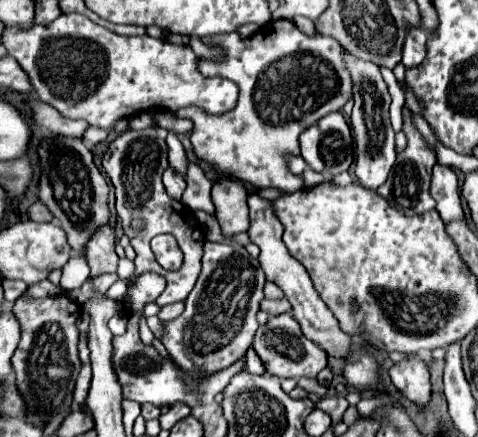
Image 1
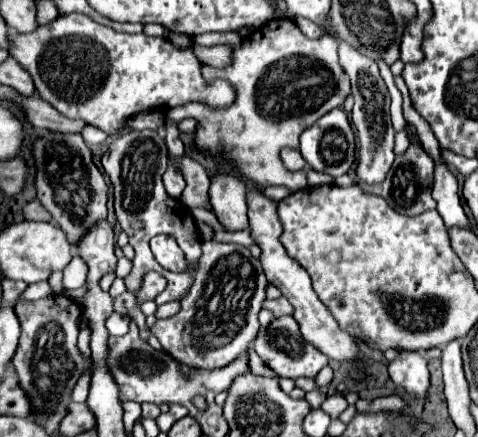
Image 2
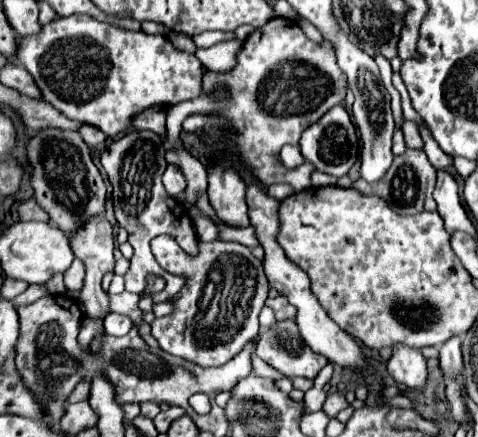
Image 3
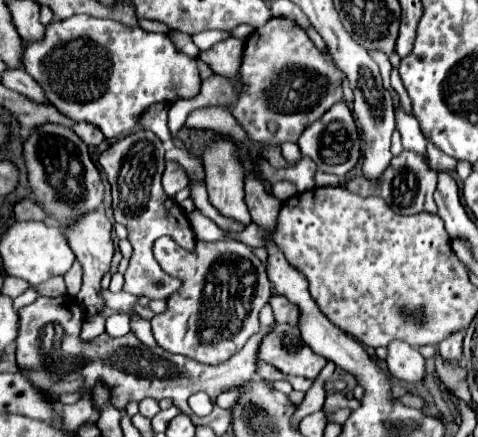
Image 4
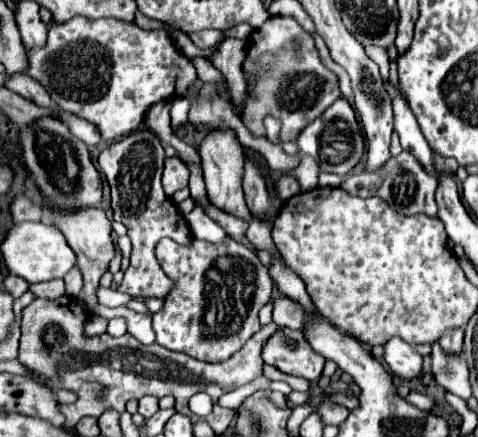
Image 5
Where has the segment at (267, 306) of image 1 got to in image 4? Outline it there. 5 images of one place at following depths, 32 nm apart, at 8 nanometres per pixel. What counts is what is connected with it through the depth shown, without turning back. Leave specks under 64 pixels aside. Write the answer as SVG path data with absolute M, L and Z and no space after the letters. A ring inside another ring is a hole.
M272 296L270 298L270 306L274 310L274 320L276 322L298 326L300 308L296 304L292 304L288 298L284 298L284 296Z

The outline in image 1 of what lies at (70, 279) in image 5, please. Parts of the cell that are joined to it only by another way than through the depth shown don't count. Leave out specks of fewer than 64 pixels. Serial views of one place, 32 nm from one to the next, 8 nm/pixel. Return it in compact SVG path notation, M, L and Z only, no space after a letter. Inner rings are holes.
M74 256L68 260L68 264L64 266L62 270L62 280L60 280L60 286L62 290L70 292L70 290L76 290L80 288L90 275L90 268L86 264L86 260L82 256Z

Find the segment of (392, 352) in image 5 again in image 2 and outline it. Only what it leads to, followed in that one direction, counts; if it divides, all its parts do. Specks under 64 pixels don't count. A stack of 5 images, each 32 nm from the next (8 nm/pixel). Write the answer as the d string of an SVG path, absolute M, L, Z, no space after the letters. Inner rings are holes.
M398 350L398 356L388 364L388 374L394 384L398 384L406 394L424 398L430 386L430 374L426 368L426 358L420 352Z

